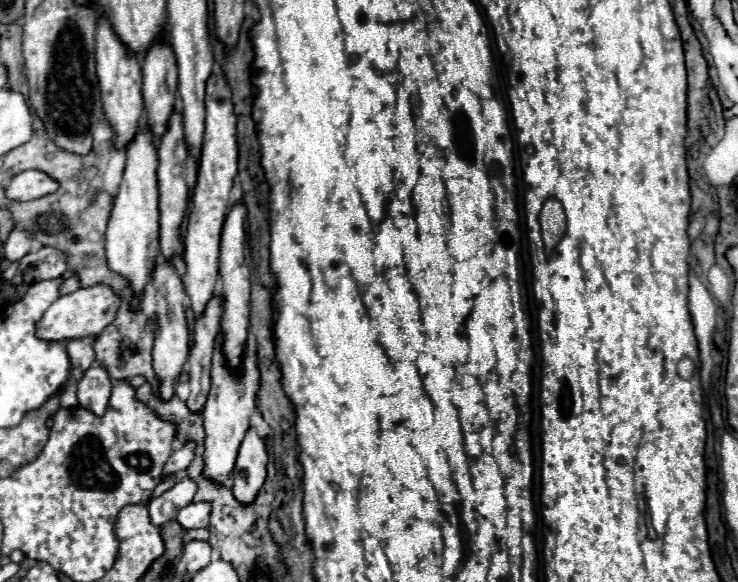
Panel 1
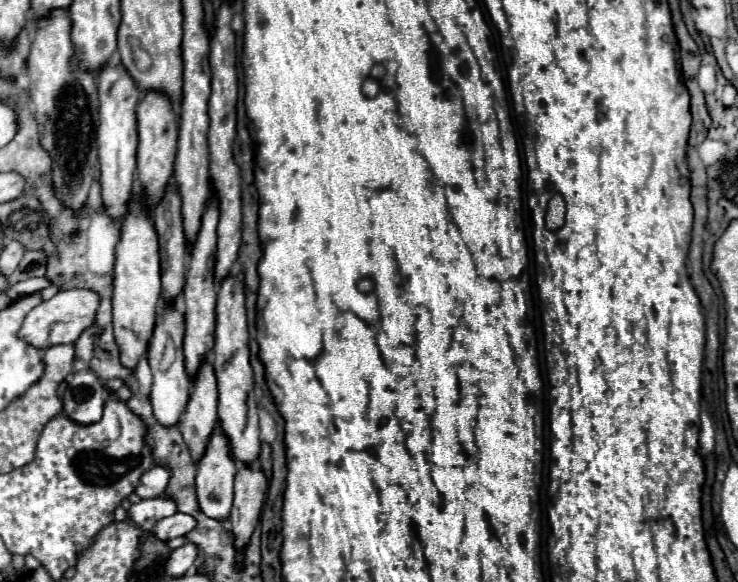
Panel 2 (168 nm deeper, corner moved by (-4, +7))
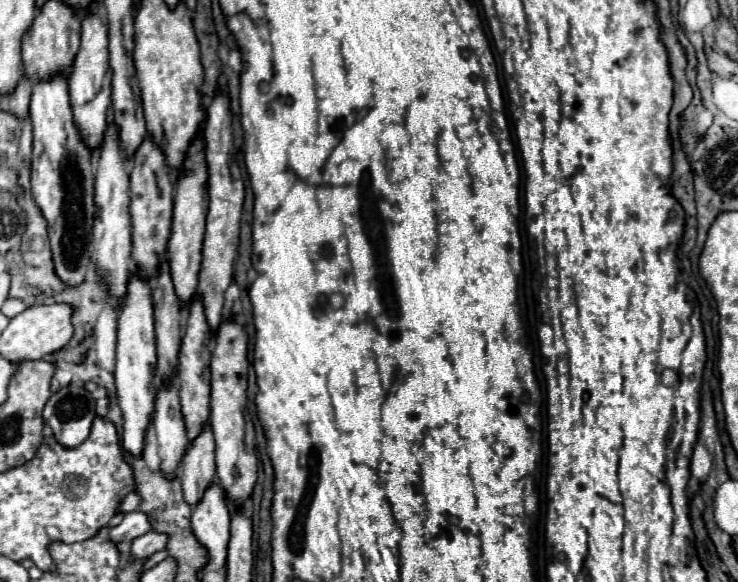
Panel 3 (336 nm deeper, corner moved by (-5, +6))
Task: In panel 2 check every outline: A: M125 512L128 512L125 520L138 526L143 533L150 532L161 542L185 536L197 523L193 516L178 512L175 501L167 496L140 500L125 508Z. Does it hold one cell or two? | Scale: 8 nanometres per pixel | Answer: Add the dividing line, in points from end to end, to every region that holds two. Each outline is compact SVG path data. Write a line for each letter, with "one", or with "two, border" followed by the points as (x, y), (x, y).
A: two, border (177, 511), (172, 515), (162, 517), (153, 526), (151, 533)

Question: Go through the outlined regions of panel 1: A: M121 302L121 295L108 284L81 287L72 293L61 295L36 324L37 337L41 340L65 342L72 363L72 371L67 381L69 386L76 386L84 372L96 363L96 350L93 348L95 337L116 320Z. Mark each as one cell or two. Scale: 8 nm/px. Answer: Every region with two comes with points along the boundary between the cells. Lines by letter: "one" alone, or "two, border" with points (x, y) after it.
A: two, border (94, 338), (92, 336), (82, 336), (71, 338), (65, 342)

